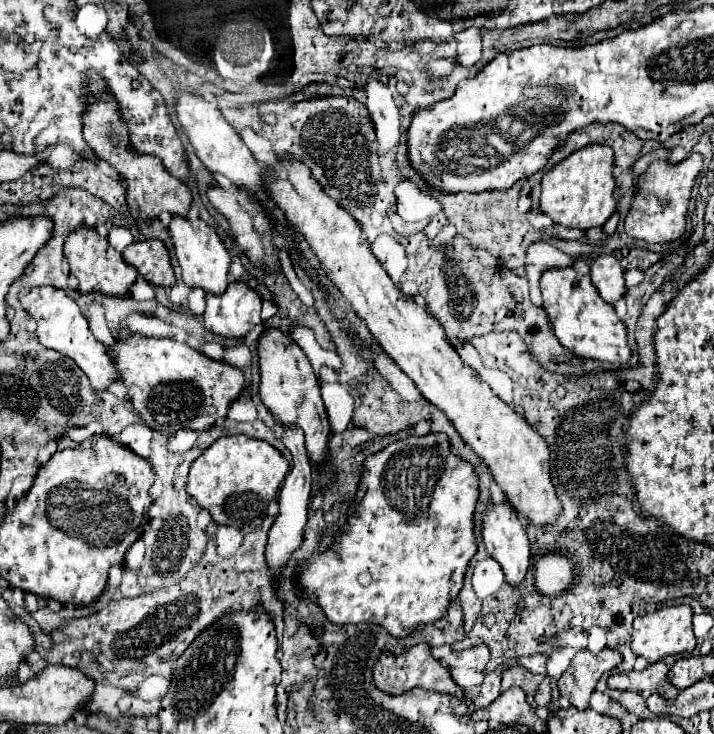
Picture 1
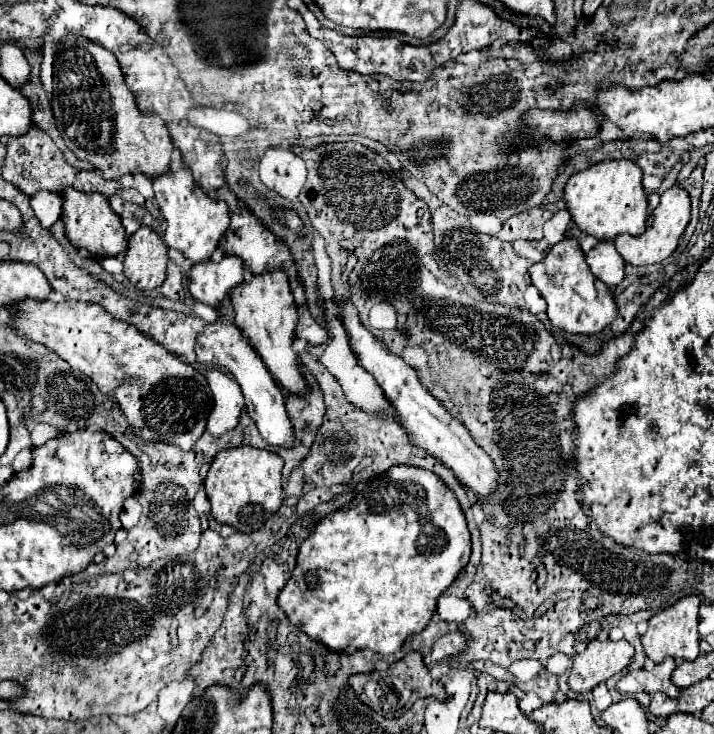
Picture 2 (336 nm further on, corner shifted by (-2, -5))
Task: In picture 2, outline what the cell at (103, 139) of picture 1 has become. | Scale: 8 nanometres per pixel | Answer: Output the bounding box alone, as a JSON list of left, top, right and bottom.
[53,36,173,180]

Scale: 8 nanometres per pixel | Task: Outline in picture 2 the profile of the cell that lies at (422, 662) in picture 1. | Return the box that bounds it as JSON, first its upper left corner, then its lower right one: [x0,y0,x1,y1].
[349,652,447,718]

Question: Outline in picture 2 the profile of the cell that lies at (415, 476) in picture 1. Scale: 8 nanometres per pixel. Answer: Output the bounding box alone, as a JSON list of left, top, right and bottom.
[279,466,471,654]

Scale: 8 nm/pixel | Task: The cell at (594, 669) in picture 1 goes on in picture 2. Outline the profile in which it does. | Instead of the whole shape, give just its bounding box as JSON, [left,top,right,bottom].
[569,640,633,694]

